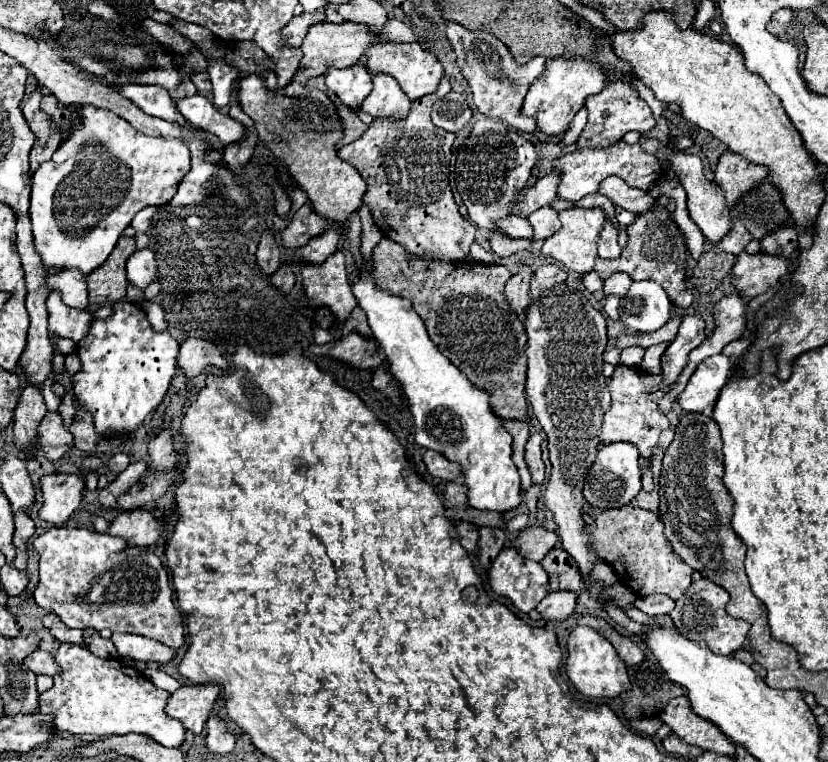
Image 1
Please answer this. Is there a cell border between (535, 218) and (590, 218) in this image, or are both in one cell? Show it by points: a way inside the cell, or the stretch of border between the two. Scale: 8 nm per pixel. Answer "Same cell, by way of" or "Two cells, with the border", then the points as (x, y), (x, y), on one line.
Two cells, with the border (544, 240), (547, 239), (550, 235), (553, 235), (556, 231), (560, 230), (561, 221), (559, 218), (559, 213)

